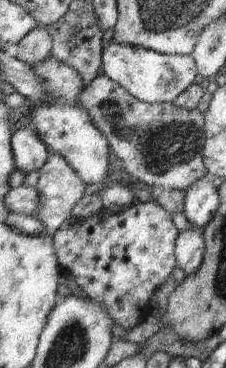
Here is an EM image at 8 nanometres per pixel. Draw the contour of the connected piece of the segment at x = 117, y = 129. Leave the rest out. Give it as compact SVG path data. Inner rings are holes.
M105 75L97 76L78 95L78 107L82 107L88 113L92 125L106 139L111 153L122 161L126 172L138 180L139 185L149 189L162 187L168 191L185 192L190 189L190 185L194 185L198 179L207 175L204 166L205 120L204 114L197 108L194 111L186 111L178 109L174 102L150 104L139 101Z

